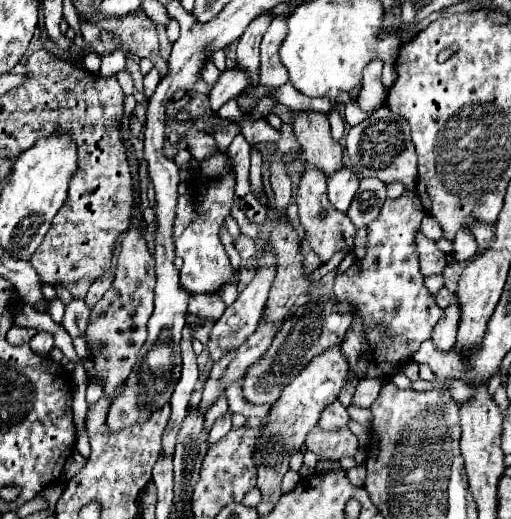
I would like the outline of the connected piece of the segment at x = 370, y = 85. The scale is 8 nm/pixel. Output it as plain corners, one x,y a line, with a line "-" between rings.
370,60
370,64
362,72
364,84
362,84
362,92
356,98
356,102
366,112
374,112
385,100
386,89
382,86
382,82
380,82
382,66
384,66
382,60

